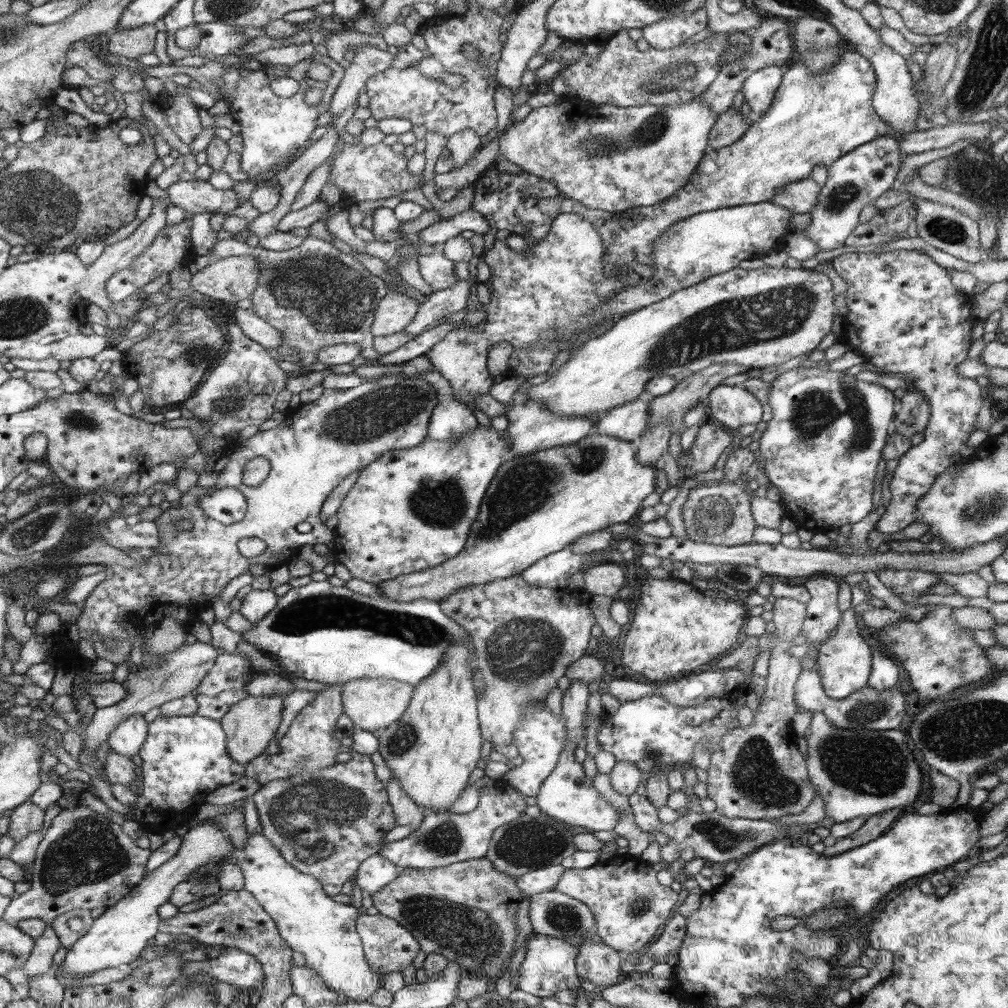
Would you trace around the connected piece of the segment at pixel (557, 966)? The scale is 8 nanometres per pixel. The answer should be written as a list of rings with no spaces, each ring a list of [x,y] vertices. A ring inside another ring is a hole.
[[[533,933],[526,943],[526,956],[518,970],[518,989],[542,999],[552,997],[562,990],[569,990],[568,988],[580,988],[584,980],[578,976],[576,968],[578,954],[580,948],[564,939]]]

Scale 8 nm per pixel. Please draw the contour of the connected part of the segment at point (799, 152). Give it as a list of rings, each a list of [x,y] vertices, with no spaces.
[[[849,46],[843,48],[839,58],[827,70],[821,74],[809,74],[809,68],[803,62],[794,62],[783,73],[782,86],[770,110],[762,116],[753,118],[752,125],[736,142],[719,150],[709,149],[699,164],[698,171],[692,180],[676,192],[672,199],[654,207],[634,207],[620,213],[606,212],[605,210],[590,209],[583,204],[559,194],[556,197],[539,199],[538,208],[545,214],[556,215],[574,212],[584,220],[590,221],[596,231],[602,235],[606,254],[602,258],[604,273],[606,275],[620,275],[622,267],[626,265],[632,269],[635,260],[640,264],[652,266],[652,243],[672,224],[686,219],[692,215],[718,210],[720,208],[739,207],[745,204],[758,204],[772,199],[776,191],[780,191],[784,185],[794,181],[808,179],[812,175],[814,166],[824,164],[830,167],[842,156],[855,151],[862,144],[868,144],[880,136],[892,136],[891,125],[884,121],[875,111],[874,97],[877,88],[877,74],[874,66],[862,53]]]

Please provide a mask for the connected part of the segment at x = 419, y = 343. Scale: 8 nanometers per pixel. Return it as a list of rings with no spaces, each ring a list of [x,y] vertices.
[[[442,324],[430,330],[426,330],[426,332],[423,332],[420,336],[416,336],[412,340],[406,342],[397,350],[381,356],[379,364],[396,365],[399,363],[407,363],[416,357],[426,354],[436,342],[439,342],[446,336],[447,332],[453,330],[454,325],[452,324]]]

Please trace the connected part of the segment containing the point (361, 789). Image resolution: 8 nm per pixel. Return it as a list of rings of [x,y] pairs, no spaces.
[[[350,750],[350,760],[316,770],[311,774],[300,774],[293,778],[272,780],[252,794],[264,837],[280,851],[280,855],[295,866],[302,874],[310,875],[323,884],[331,897],[342,892],[342,886],[358,870],[360,863],[384,847],[384,834],[396,828],[395,809],[388,804],[384,784],[378,782],[374,774],[374,764],[370,755]]]

